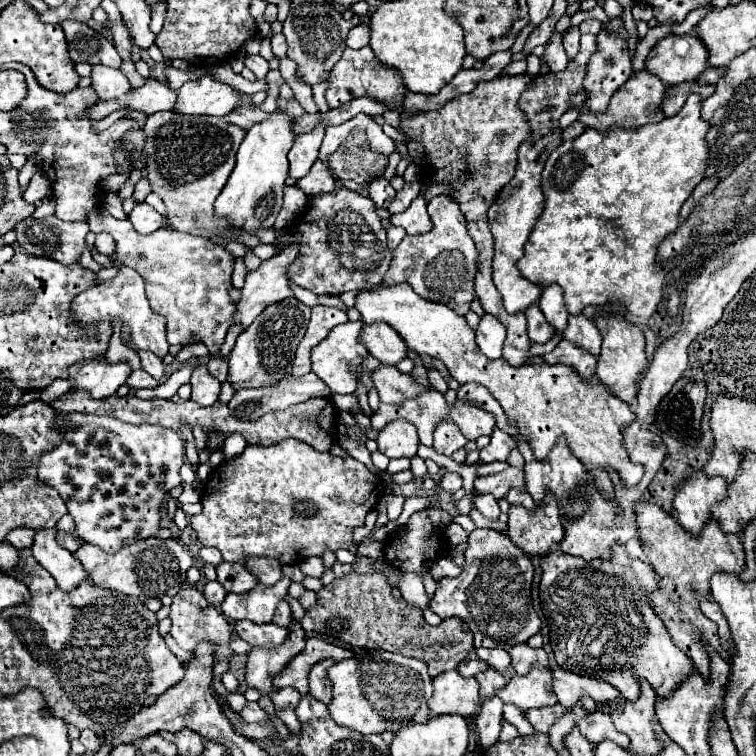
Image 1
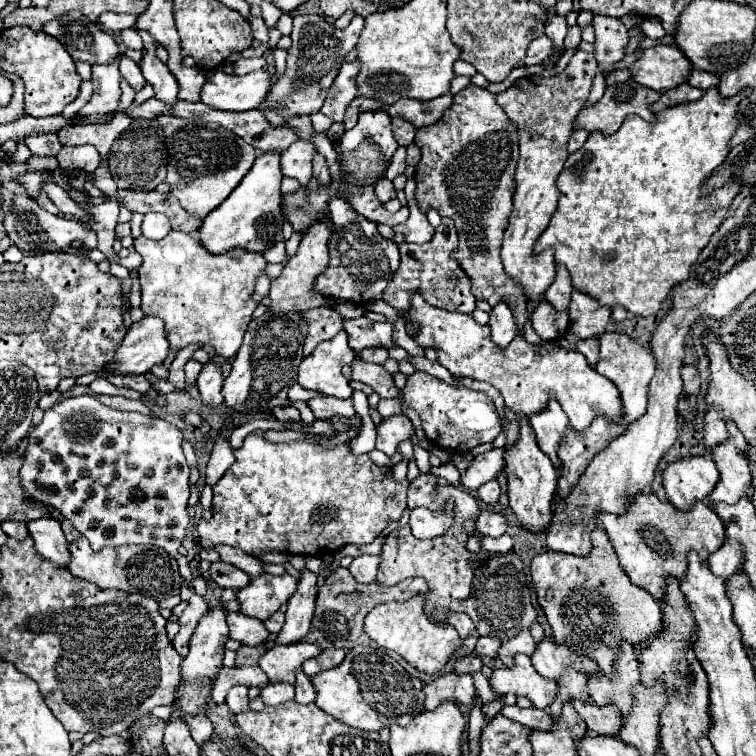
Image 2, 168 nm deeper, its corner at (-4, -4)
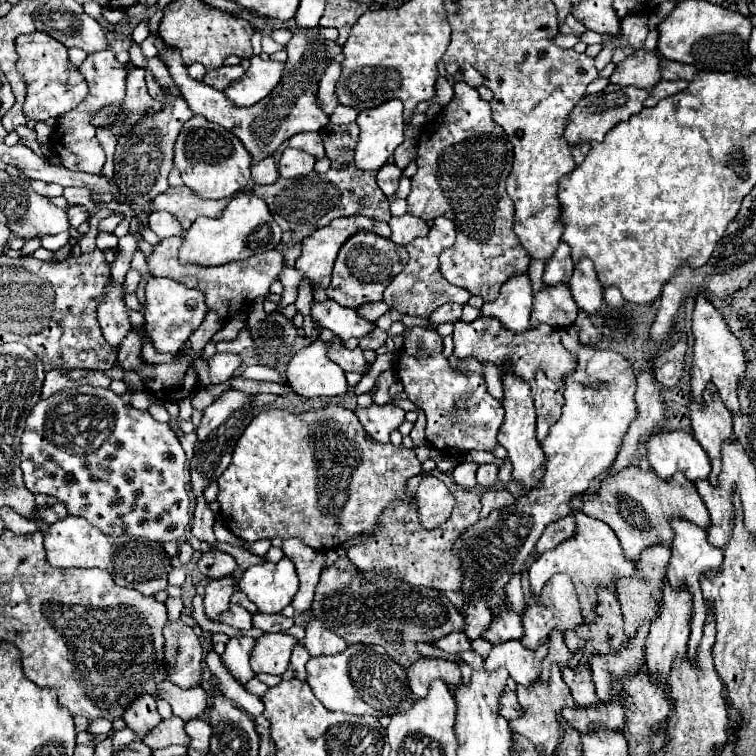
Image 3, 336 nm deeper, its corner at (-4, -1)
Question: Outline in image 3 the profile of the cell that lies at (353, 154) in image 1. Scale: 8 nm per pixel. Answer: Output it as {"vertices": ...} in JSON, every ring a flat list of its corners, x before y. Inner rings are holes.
{"vertices":[[389,100,377,108,369,108,359,112,357,124,361,128,357,146,355,146,355,166,363,172,377,172,387,158,395,152,395,148,403,142,405,122,403,122,403,104,401,100]]}

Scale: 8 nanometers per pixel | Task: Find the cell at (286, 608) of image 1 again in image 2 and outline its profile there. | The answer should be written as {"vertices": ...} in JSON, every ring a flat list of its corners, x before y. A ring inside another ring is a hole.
{"vertices":[[277,611,273,617,269,617,263,625,267,627,267,631,269,633,279,633,281,631,281,627,283,627,283,621,285,621,285,615,281,613,281,611]]}

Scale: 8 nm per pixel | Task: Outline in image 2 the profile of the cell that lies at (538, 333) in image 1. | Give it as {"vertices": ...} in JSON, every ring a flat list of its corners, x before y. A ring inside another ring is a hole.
{"vertices":[[541,301,531,317,535,333,543,341,555,341,569,329,569,315,567,311,555,311,549,307,547,301]]}

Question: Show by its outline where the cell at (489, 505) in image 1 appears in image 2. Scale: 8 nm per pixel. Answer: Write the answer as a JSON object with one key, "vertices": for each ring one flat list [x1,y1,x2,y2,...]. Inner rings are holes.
{"vertices":[[491,479,491,481,483,483,483,485,477,489,477,497,479,497,485,505,489,505,489,507,495,507,495,505,497,505,499,495,501,495,501,489,499,489,497,479]]}

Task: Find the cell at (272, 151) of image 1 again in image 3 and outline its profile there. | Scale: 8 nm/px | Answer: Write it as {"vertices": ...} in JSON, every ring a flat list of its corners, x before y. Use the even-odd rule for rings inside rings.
{"vertices":[[253,190,237,192,231,202,223,208,219,218,197,218,193,226,185,232,185,242,179,250,179,260,185,264,203,264,203,266,219,266,231,260,243,260,253,254,273,250,281,244,281,228,275,224,269,206,265,200]]}

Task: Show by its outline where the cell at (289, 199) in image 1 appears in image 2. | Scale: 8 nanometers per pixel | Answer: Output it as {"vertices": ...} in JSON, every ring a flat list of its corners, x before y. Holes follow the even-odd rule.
{"vertices":[[280,241,262,253,269,263,282,263,286,259,285,242]]}

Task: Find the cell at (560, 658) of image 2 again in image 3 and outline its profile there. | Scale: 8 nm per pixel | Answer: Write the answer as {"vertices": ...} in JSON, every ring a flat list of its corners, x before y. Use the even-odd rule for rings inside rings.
{"vertices":[[555,574,545,582,545,586,541,590,541,600,537,602,535,598,531,598,531,602,527,606,527,612,523,616,525,636,523,636,521,644,529,650,537,650,541,644,549,642,549,636,553,630,567,632,567,630,575,630,581,624,583,624,583,618,581,618,581,610,579,610,579,600,577,600,577,594,575,594,575,588,573,588,569,576]]}

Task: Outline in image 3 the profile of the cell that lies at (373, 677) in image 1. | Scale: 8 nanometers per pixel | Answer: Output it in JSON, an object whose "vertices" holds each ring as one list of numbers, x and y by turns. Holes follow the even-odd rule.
{"vertices":[[353,644,335,656,311,658,307,662,307,684,327,710,339,710,357,716,381,716,393,708,393,704,397,706,401,702,415,702,405,668,391,660,383,646,373,644]]}

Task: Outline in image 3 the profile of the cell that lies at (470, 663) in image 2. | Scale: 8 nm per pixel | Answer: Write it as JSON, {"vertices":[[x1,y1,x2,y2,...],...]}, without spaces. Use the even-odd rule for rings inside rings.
{"vertices":[[453,632,441,640,435,642,443,652,447,652,449,656,457,656,461,652,471,652,471,640,467,638,465,632]]}

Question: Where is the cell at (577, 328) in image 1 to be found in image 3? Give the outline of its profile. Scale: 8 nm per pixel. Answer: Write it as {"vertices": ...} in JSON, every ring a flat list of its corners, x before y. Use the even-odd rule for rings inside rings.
{"vertices":[[583,258,573,272,571,278,571,294,579,306,579,310,587,312,587,314,595,314,599,312,599,308,603,306,603,286,599,284,597,276,595,276,595,268,591,264,591,260]]}

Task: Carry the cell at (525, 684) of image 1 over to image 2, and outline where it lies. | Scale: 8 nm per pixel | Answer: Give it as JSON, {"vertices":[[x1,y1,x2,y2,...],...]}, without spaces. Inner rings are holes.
{"vertices":[[515,655,513,667,499,667,491,673,491,687,495,693,525,695,537,709,547,709,555,699,557,683,543,679,527,655]]}

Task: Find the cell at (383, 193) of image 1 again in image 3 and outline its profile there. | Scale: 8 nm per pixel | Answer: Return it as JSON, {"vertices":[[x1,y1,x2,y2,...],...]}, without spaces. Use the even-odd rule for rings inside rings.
{"vertices":[[385,164,379,172,377,172,377,184,383,190,385,196,393,196,401,178,401,170,395,168,395,164]]}

